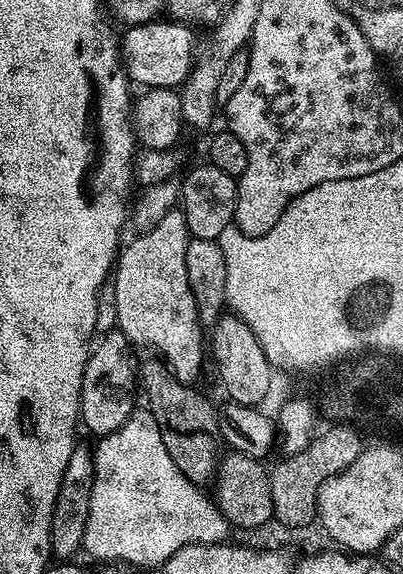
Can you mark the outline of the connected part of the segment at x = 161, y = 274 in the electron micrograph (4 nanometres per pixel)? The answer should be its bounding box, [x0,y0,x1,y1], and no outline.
[114,210,206,384]

